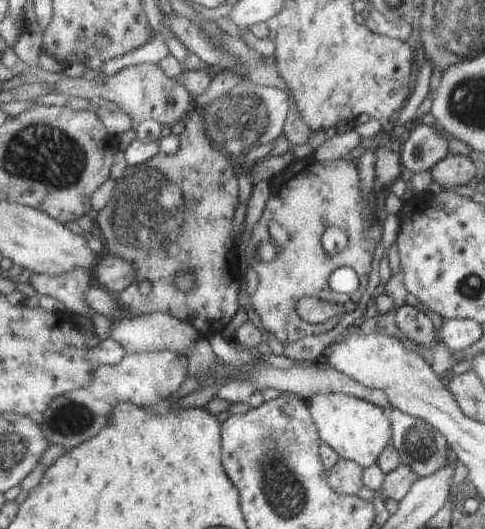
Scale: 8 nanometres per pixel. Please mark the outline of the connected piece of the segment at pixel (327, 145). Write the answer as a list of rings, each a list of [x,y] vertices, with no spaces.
[[[355,130],[341,131],[313,151],[313,161],[322,164],[337,158],[354,158],[361,151],[362,137]]]

